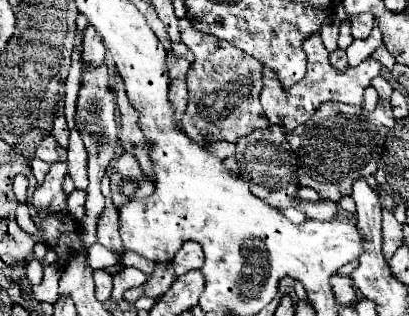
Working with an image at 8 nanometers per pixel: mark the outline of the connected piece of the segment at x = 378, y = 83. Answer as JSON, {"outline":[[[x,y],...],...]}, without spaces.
{"outline":[[[381,76],[373,78],[373,80],[371,80],[371,86],[377,90],[379,98],[383,98],[383,100],[389,100],[389,96],[393,94],[393,86],[391,86],[385,78],[381,78]]]}

